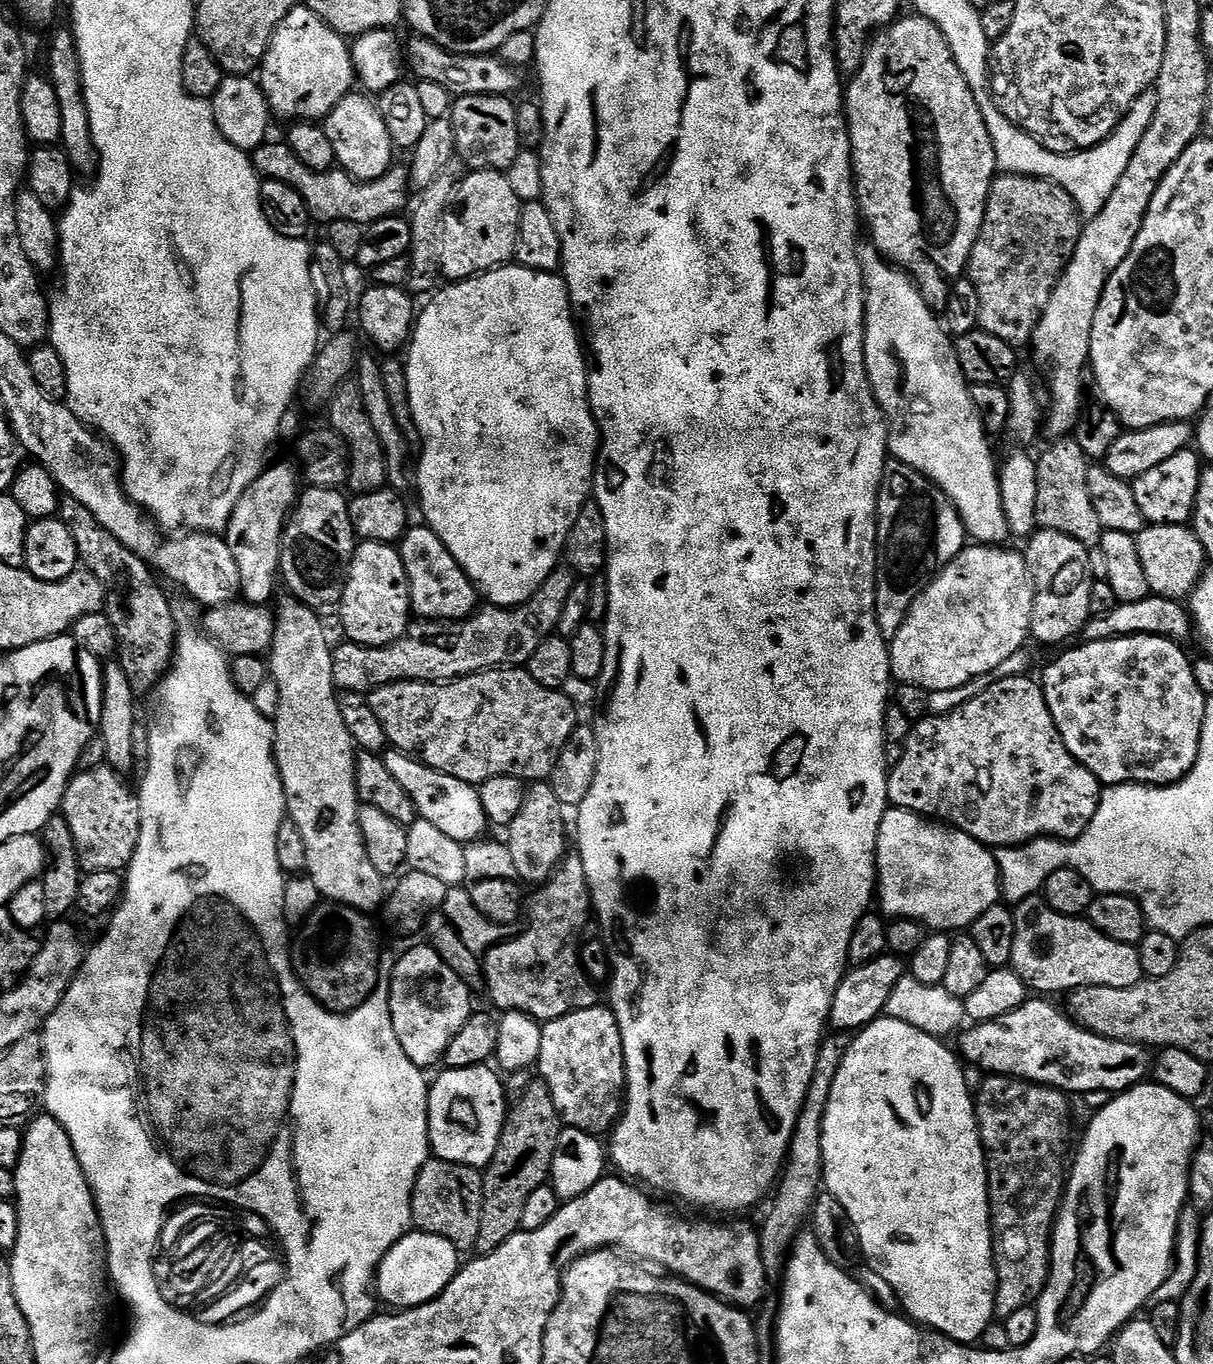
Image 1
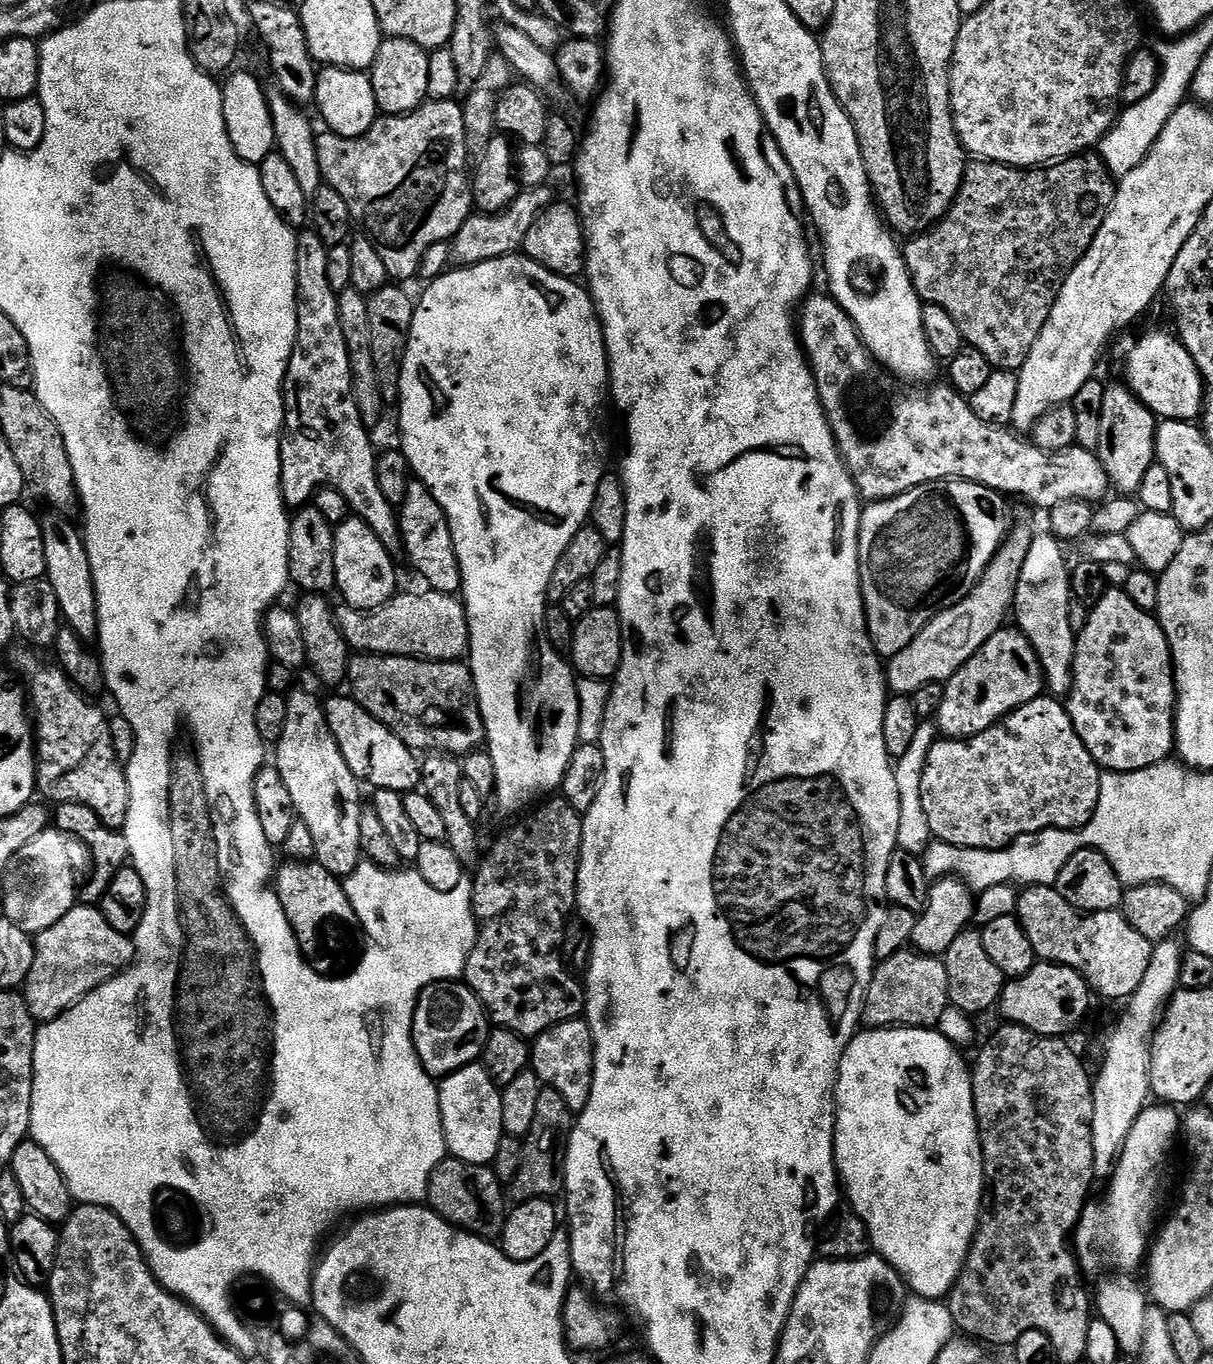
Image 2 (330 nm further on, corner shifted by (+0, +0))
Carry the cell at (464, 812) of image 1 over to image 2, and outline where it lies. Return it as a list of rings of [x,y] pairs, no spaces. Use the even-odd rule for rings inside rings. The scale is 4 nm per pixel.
[[[340,694],[329,695],[332,697],[323,701],[326,722],[330,726],[330,734],[334,734],[334,742],[338,742],[338,750],[342,750],[342,758],[346,758],[346,766],[350,766],[350,770],[361,785],[368,787],[369,784],[369,789],[372,790],[381,788],[382,790],[394,790],[401,794],[417,791],[420,788],[422,771],[421,761],[419,759],[416,761],[417,753],[406,747],[402,738],[398,738],[398,734],[394,734],[382,722],[378,722],[378,718],[371,716],[357,700],[352,699],[351,695],[336,695]]]

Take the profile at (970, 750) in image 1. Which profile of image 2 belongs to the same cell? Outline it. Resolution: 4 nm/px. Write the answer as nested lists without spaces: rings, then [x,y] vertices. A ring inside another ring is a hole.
[[[1042,694],[969,740],[937,739],[922,773],[922,807],[933,837],[939,843],[998,850],[1020,836],[1047,828],[1079,830],[1092,820],[1100,797],[1102,769],[1078,738],[1067,707],[1057,697]]]

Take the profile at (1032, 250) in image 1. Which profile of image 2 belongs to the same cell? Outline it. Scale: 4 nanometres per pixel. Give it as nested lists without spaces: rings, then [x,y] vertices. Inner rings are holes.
[[[1092,150],[1038,168],[1013,168],[1008,162],[969,163],[948,213],[933,228],[903,245],[914,290],[924,304],[942,306],[962,330],[965,345],[984,355],[993,369],[1016,372],[1030,358],[1030,350],[1034,350],[1034,342],[1038,342],[1038,334],[1042,334],[1066,278],[1104,225],[1116,197],[1116,186],[1112,171]]]

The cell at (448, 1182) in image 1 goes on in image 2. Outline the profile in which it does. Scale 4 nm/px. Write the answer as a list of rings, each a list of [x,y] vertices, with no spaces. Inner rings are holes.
[[[446,1158],[428,1180],[427,1203],[448,1224],[473,1236],[496,1238],[504,1231],[506,1192],[491,1167]],[[504,1190],[504,1192],[503,1192]]]

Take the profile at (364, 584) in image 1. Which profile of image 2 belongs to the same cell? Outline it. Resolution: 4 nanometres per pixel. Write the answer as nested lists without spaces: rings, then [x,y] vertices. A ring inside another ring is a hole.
[[[349,518],[335,525],[334,531],[334,570],[336,571],[335,591],[345,605],[358,610],[373,612],[378,606],[382,606],[397,595],[396,568],[392,565],[393,553],[382,546],[378,534],[370,530],[365,520]]]

